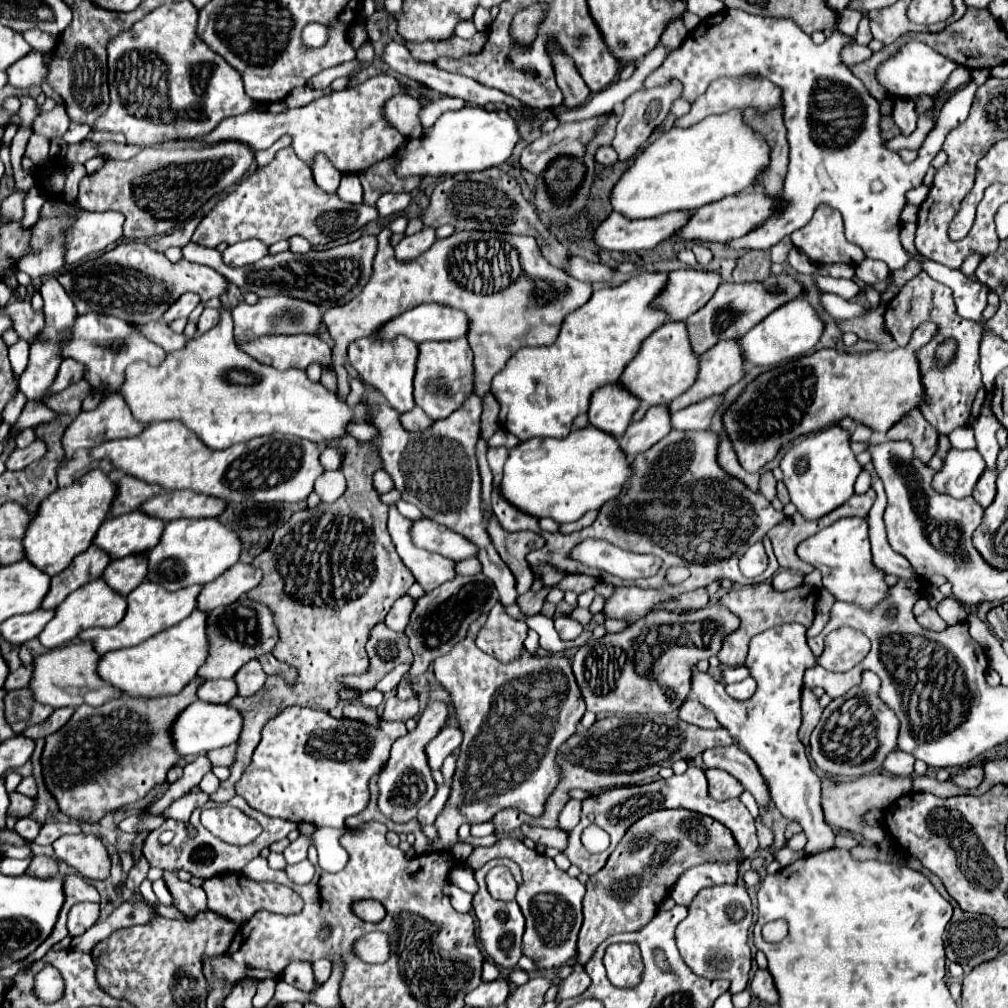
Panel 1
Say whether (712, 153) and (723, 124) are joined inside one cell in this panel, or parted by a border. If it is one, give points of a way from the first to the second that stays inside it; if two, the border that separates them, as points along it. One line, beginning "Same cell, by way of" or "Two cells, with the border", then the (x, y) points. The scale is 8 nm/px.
Same cell, by way of (716, 139)

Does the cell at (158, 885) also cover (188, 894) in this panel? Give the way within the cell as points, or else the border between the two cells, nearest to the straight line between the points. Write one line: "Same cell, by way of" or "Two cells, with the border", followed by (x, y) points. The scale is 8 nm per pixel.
Two cells, with the border (162, 878), (165, 880), (167, 888), (169, 888), (169, 892), (171, 892), (173, 896), (174, 905)

